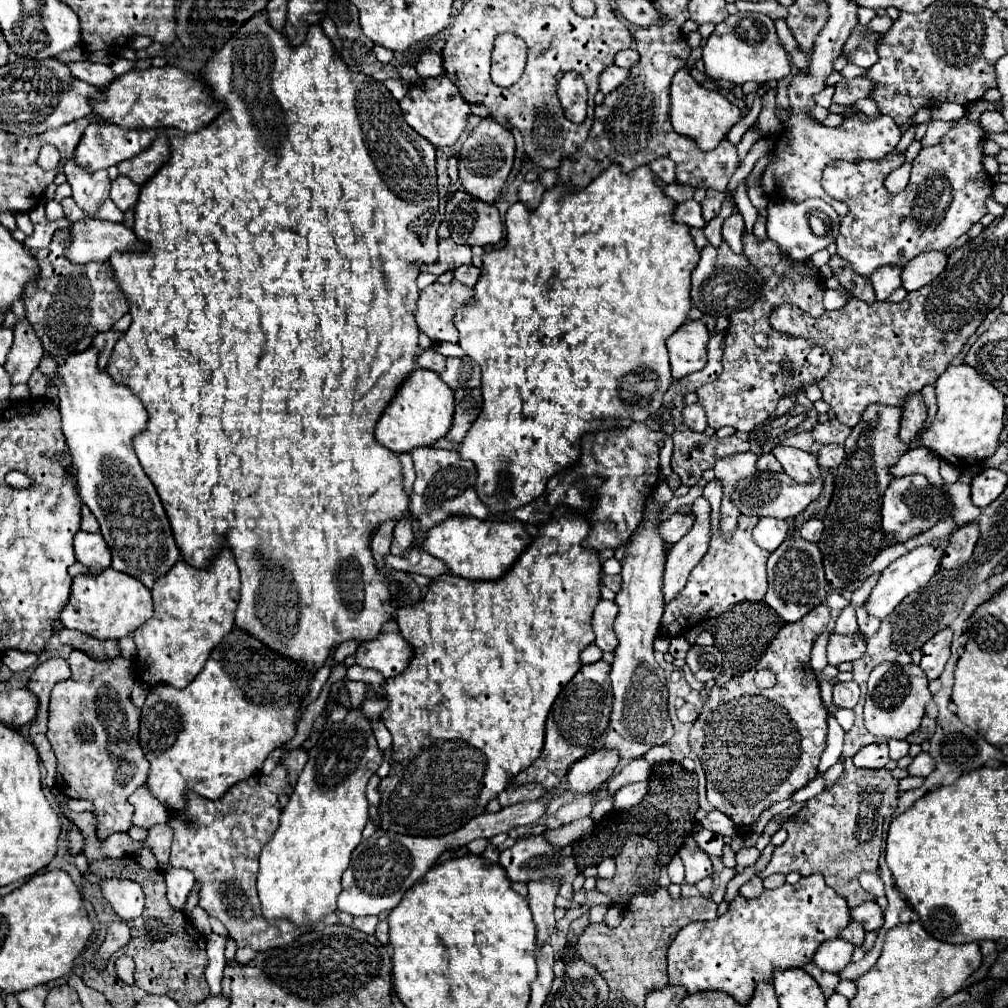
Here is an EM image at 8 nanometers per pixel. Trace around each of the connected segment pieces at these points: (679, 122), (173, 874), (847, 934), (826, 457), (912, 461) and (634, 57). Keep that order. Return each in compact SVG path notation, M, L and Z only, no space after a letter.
M683 67L675 73L671 83L671 125L677 133L689 135L697 141L697 145L705 151L715 149L715 145L727 135L731 125L735 125L741 119L741 109L733 103L729 103L721 93L705 89L701 83L697 83L691 75L689 67Z
M169 869L165 871L165 881L167 881L167 899L175 909L183 911L185 899L189 895L189 891L195 885L195 877L193 873L185 871L185 869Z
M851 921L851 923L849 923L849 927L845 927L845 929L841 931L841 939L845 939L847 943L851 943L851 945L859 947L859 945L863 945L865 931L861 929L861 925L857 925L855 921Z
M823 445L819 451L819 467L821 469L833 469L843 461L843 445Z
M915 447L915 449L907 449L897 463L893 463L893 467L889 469L889 473L893 477L903 477L903 475L911 475L911 473L921 473L927 477L927 481L931 483L931 487L935 487L937 491L945 491L943 489L943 479L939 475L939 457L927 449L927 447Z
M625 49L621 53L617 53L617 59L615 59L615 65L617 67L625 67L625 69L631 69L633 65L637 65L639 61L639 53L635 49Z

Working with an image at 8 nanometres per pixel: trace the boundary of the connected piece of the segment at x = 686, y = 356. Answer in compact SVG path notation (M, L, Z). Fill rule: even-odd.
M687 321L667 339L673 379L681 379L705 367L707 341L709 331L703 321Z

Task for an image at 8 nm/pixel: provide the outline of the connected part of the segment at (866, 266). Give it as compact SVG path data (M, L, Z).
M983 101L967 105L965 117L943 135L941 143L923 147L913 159L909 185L897 195L885 189L887 175L905 161L905 153L897 149L879 161L839 159L825 167L823 189L833 199L849 205L849 213L841 219L841 231L835 241L837 255L843 257L857 275L871 277L879 267L905 267L921 253L945 251L987 213L985 199L991 195L991 177L983 169L985 137L979 127L979 115L987 109L997 109L997 105Z

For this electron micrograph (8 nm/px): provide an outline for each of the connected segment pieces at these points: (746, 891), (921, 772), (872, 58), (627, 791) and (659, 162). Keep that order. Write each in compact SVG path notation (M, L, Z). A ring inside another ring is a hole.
M753 877L751 881L747 881L747 883L739 889L739 893L743 893L743 897L755 897L755 895L759 895L761 891L763 891L761 877Z
M919 753L913 763L907 767L909 775L917 775L917 777L927 777L931 771L935 769L935 763L933 759L929 757L929 753Z
M859 7L859 25L857 25L857 31L849 37L849 41L845 43L845 49L843 49L843 53L849 59L849 63L855 63L859 67L871 67L879 59L877 51L875 51L879 35L867 31L867 23L873 17L875 17L873 9Z
M645 781L643 783L629 783L615 793L613 805L617 811L629 811L629 809L637 807L645 799L647 793L649 793L649 785Z
M659 157L649 163L655 175L659 175L663 181L669 181L669 175L675 175L675 163L669 157Z

